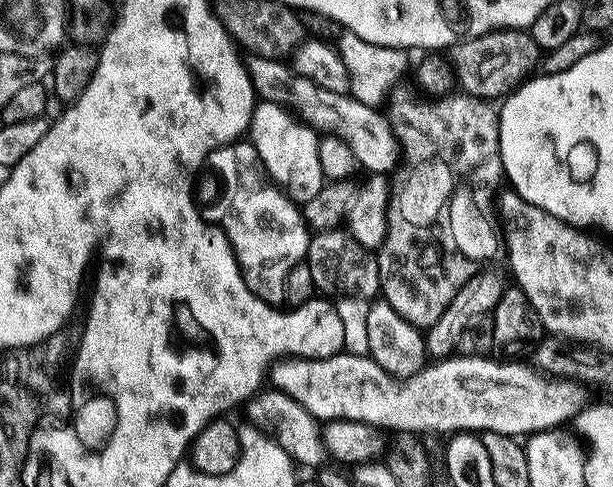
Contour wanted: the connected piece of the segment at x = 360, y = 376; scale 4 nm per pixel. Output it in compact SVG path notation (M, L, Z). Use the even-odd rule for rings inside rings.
M346 350L337 353L331 358L319 358L318 360L303 360L300 358L281 358L270 367L267 373L267 380L276 391L287 394L291 398L295 398L295 402L299 402L299 406L303 406L303 410L310 412L314 420L324 422L326 420L354 420L355 422L363 422L369 424L375 430L381 428L390 428L390 433L413 432L416 434L424 434L423 432L449 432L448 434L480 434L483 432L494 432L495 434L507 434L508 436L516 436L518 438L528 438L535 432L548 432L550 430L560 429L562 426L568 425L573 418L581 413L582 408L586 407L585 400L586 385L576 379L558 378L556 376L546 374L538 370L532 363L529 364L500 364L497 360L489 360L488 355L484 356L462 356L454 354L448 358L438 359L436 362L430 363L428 366L417 372L416 375L406 378L398 378L387 374L387 370L383 370L383 366L379 366L373 360L373 357L366 355L357 355Z

